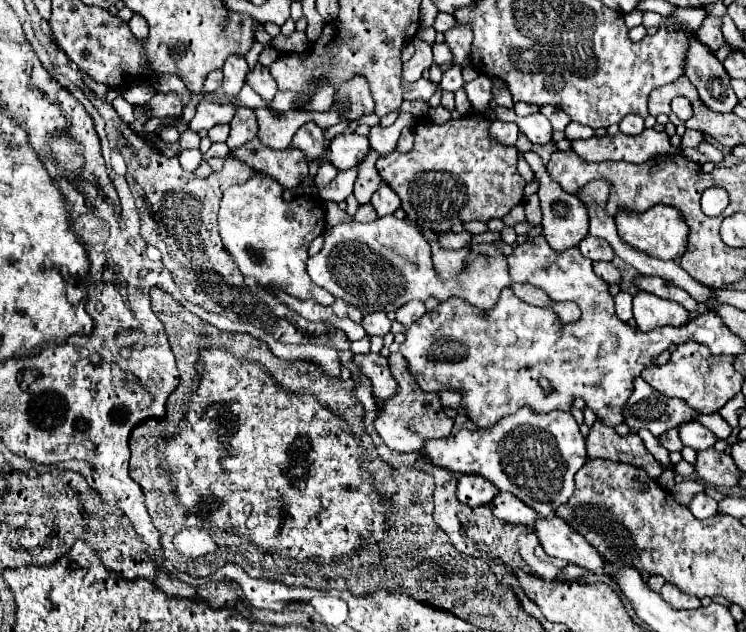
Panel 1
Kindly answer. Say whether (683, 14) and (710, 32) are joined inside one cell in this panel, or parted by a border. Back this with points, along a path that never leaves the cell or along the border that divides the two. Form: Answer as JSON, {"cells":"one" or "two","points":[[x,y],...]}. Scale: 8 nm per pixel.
{"cells":"two","points":[[694,38],[695,33],[699,31],[699,29],[701,28],[702,22],[706,19],[707,15]]}

